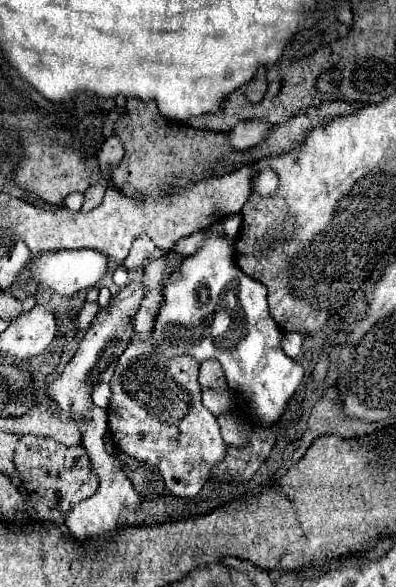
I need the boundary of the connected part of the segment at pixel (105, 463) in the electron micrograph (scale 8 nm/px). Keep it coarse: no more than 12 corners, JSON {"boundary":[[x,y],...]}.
{"boundary":[[92,407],[82,445],[98,491],[66,517],[76,541],[112,537],[140,497],[106,453],[106,411]]}

